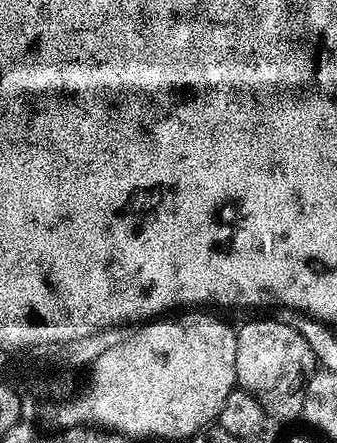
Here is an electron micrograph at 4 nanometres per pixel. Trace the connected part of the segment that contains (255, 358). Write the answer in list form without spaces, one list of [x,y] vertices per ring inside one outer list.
[[[276,317],[261,318],[258,322],[245,322],[235,330],[237,343],[235,344],[235,372],[236,385],[246,390],[248,394],[261,405],[266,415],[273,418],[297,418],[301,413],[303,396],[305,395],[305,382],[315,366],[315,359],[308,347],[307,341],[299,334],[295,327],[277,322]]]

